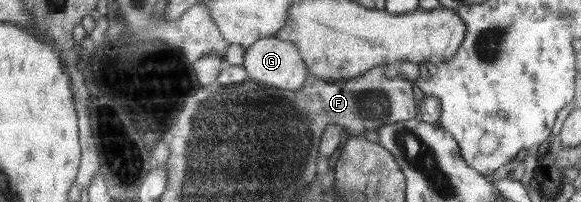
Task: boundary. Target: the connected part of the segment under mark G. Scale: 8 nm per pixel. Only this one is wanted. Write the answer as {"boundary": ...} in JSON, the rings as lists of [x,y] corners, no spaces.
{"boundary":[[[275,36],[260,39],[259,42],[246,49],[244,66],[250,79],[255,83],[260,82],[277,89],[299,91],[303,89],[306,79],[310,74],[308,64],[301,55],[295,43],[284,41]]]}

